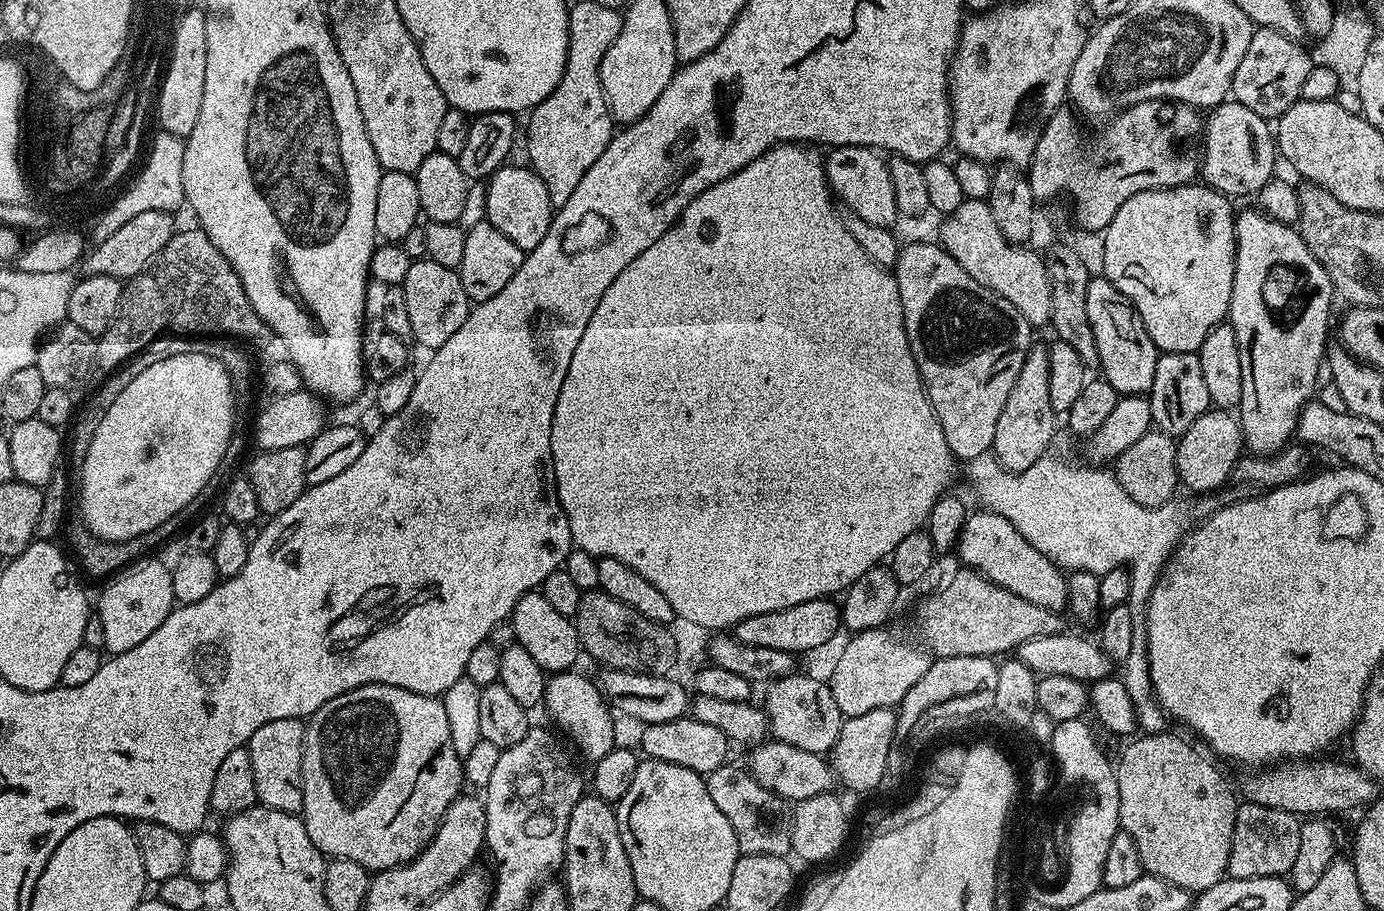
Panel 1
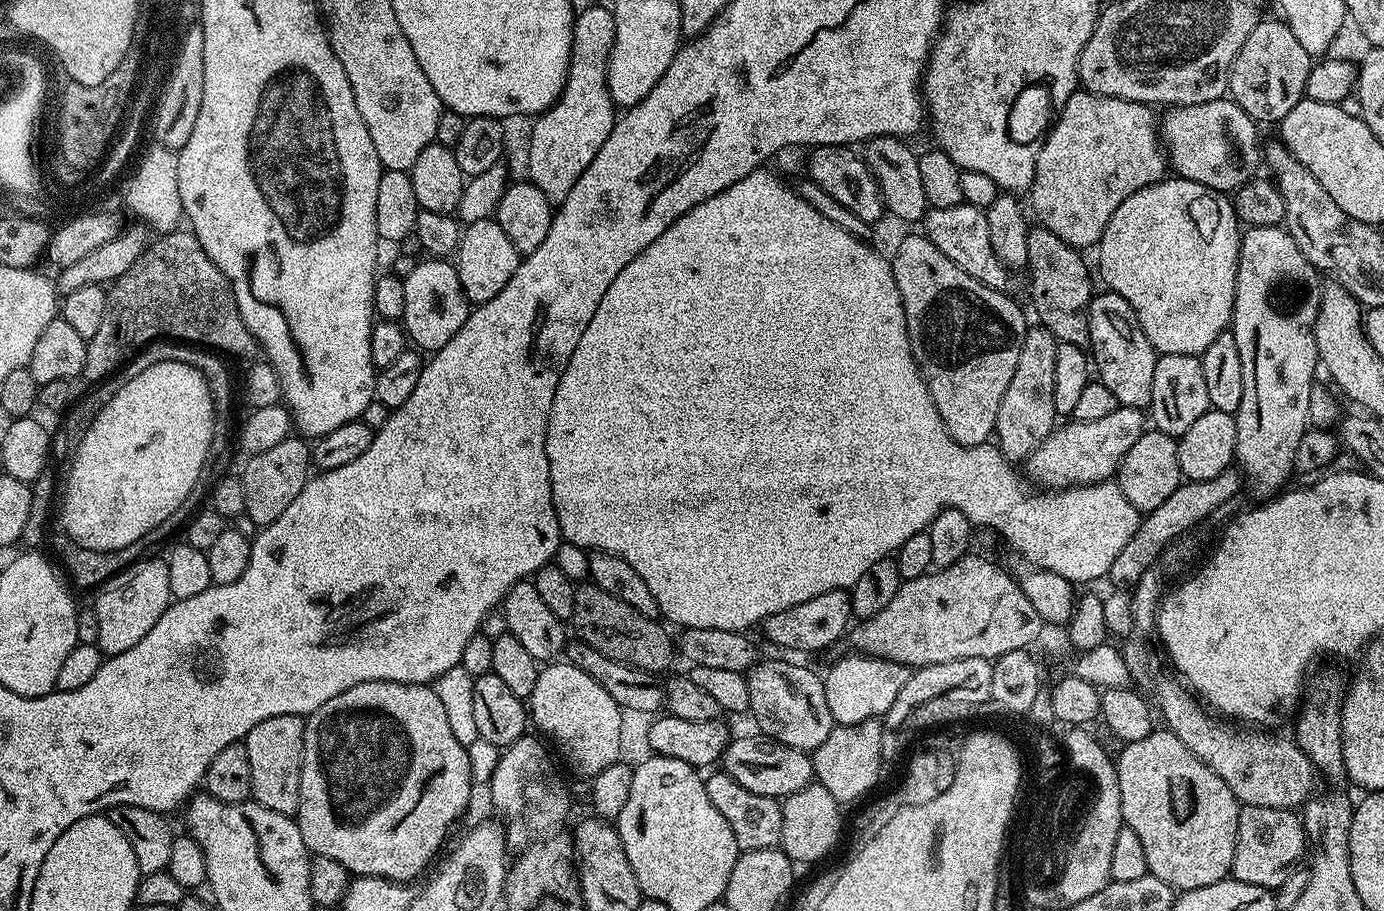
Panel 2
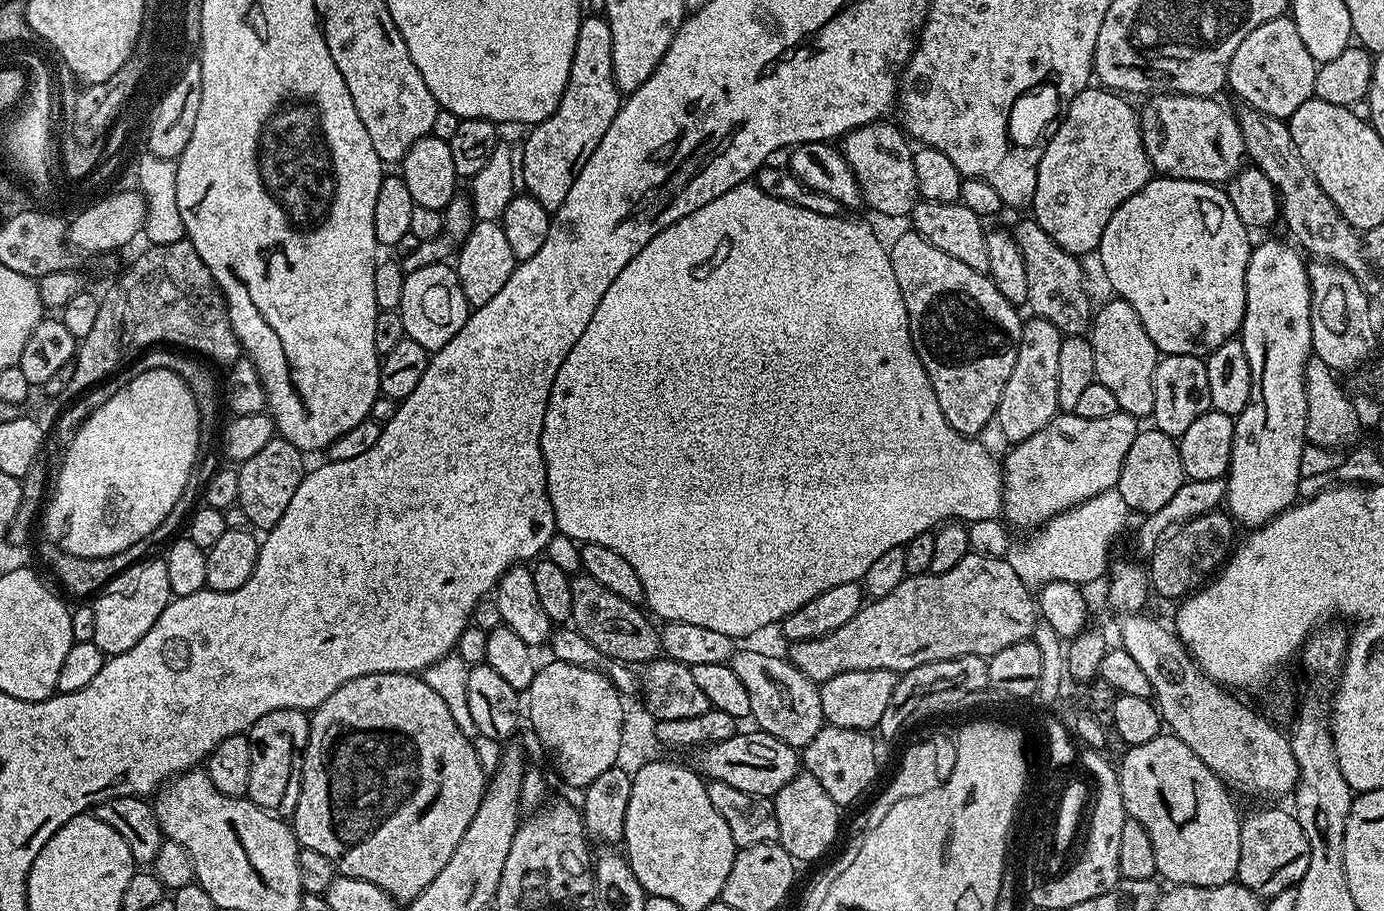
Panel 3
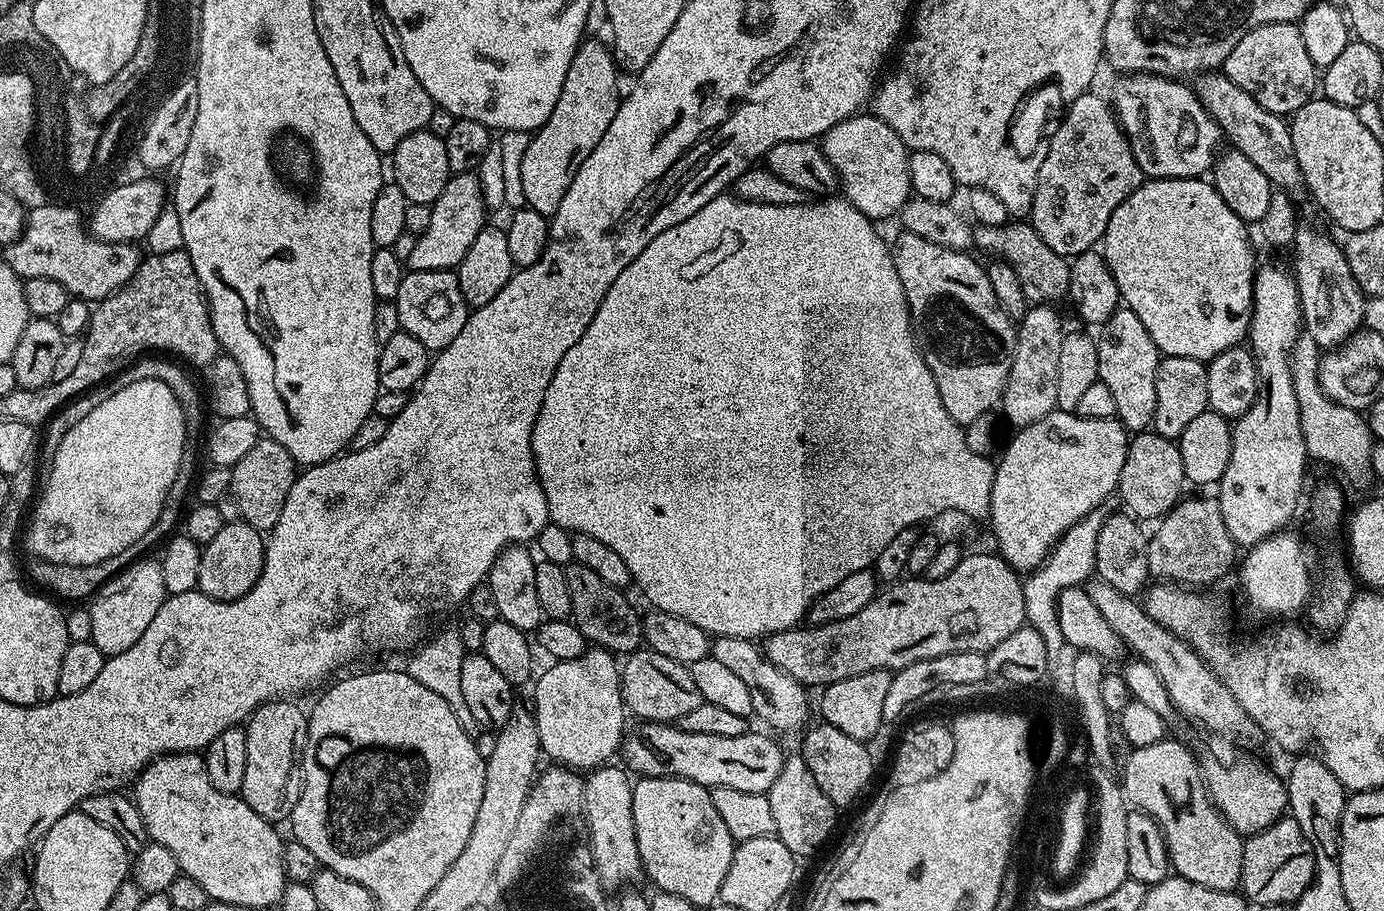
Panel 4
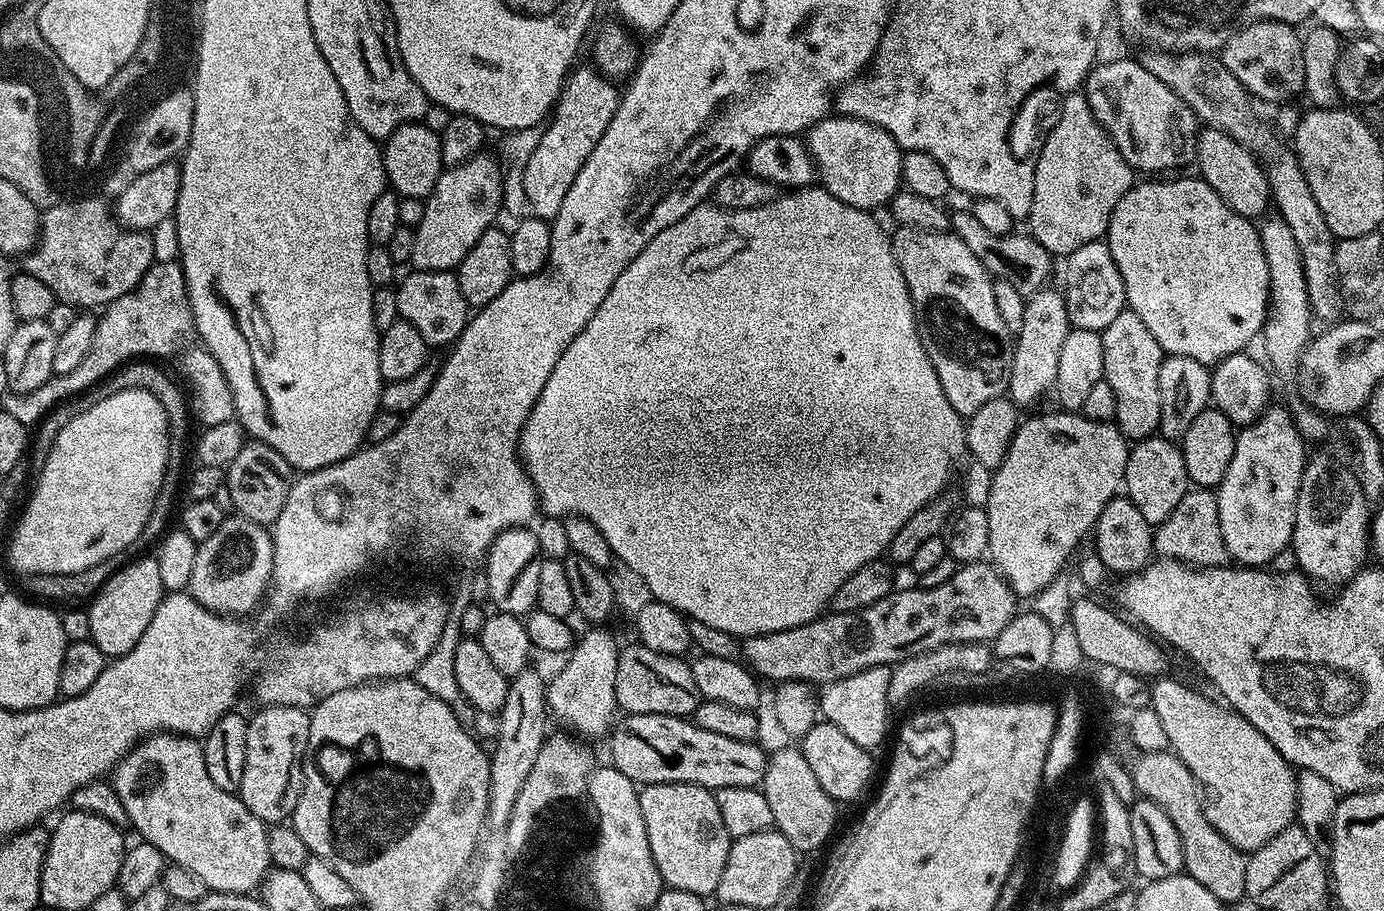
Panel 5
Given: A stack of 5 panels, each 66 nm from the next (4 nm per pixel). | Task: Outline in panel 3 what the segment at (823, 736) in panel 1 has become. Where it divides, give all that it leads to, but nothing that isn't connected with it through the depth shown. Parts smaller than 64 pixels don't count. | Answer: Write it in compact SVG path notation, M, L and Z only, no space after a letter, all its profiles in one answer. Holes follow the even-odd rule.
M748 648L745 652L733 651L730 663L742 686L746 686L755 727L786 742L791 748L802 750L826 723L820 689L813 680L806 678L806 674L802 674L802 670L792 665L791 660L780 656Z

